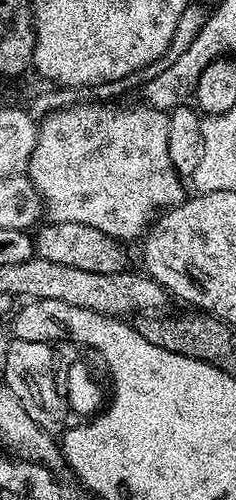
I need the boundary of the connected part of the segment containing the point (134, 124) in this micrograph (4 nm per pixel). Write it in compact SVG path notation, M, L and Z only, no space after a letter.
M86 99L81 103L68 106L66 109L56 110L53 113L45 114L41 118L38 127L38 138L36 147L30 156L28 166L28 176L35 185L36 191L42 197L44 213L51 222L63 221L64 223L82 223L89 227L96 227L98 231L106 233L110 237L125 239L124 237L143 236L144 230L151 224L152 218L159 211L173 209L174 206L182 204L184 192L182 193L183 178L178 176L178 172L172 167L172 159L168 159L168 123L169 116L159 109L151 108L146 103L139 103L135 109L117 109L114 103L95 103Z

